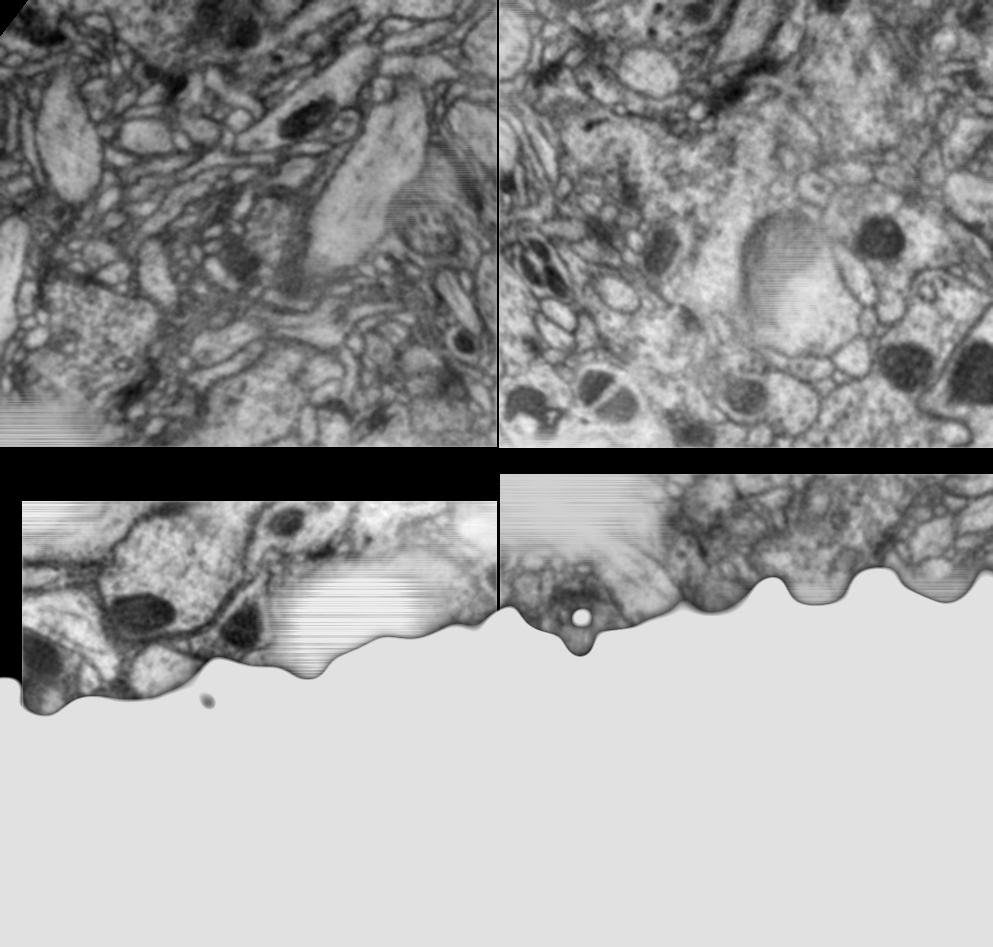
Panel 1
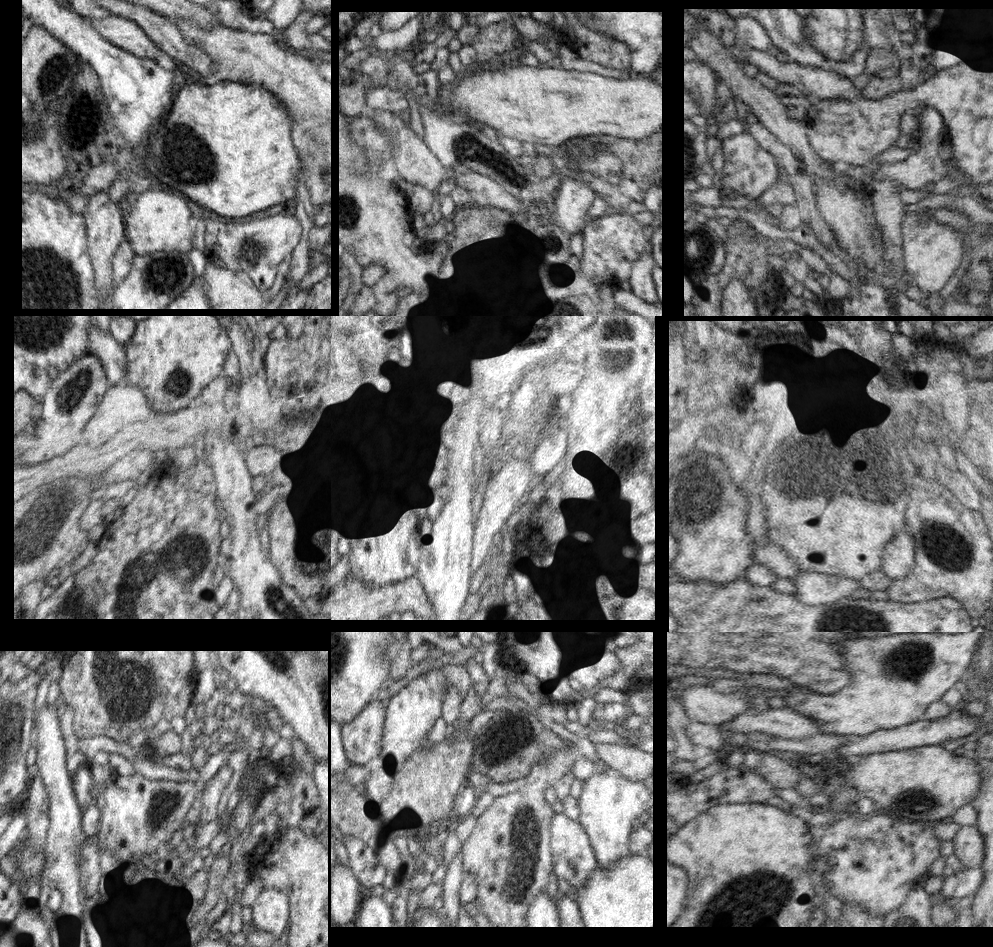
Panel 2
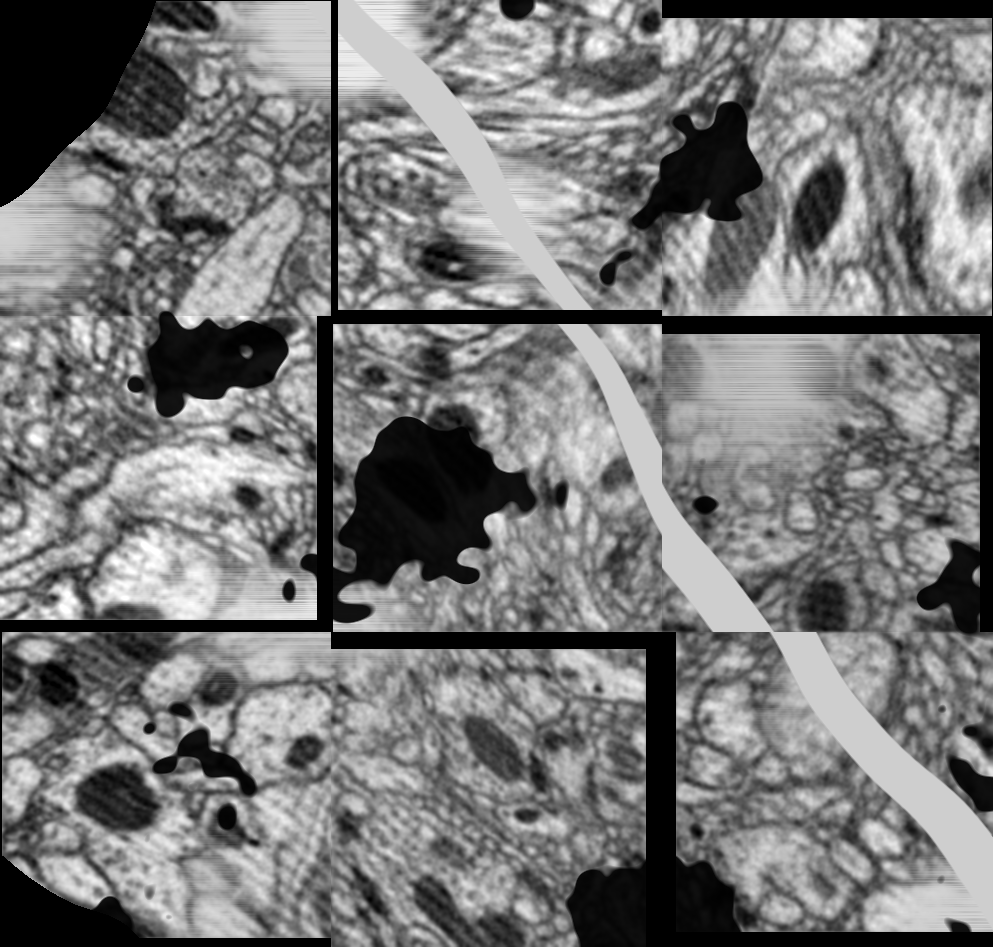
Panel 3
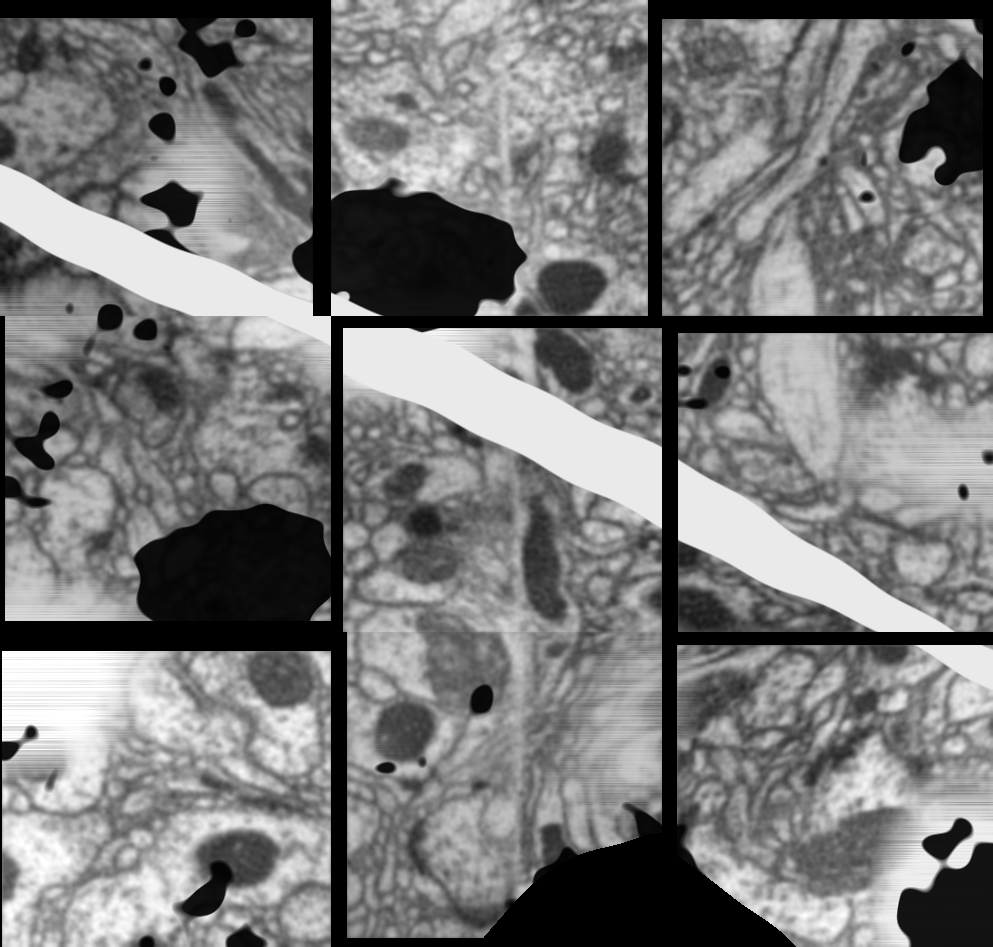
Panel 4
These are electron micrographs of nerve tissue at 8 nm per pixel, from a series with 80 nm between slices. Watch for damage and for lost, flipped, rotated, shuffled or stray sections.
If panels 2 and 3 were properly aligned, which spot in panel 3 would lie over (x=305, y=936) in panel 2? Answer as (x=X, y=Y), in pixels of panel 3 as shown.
(x=819, y=893)

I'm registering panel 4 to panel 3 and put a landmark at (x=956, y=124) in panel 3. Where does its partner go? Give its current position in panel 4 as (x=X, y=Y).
(x=296, y=860)

